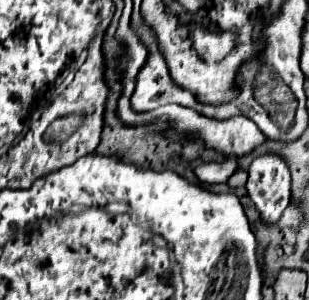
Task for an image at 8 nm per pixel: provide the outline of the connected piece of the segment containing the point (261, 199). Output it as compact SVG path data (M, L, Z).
M261 156L249 166L247 194L265 224L277 224L289 206L289 168L279 156Z

